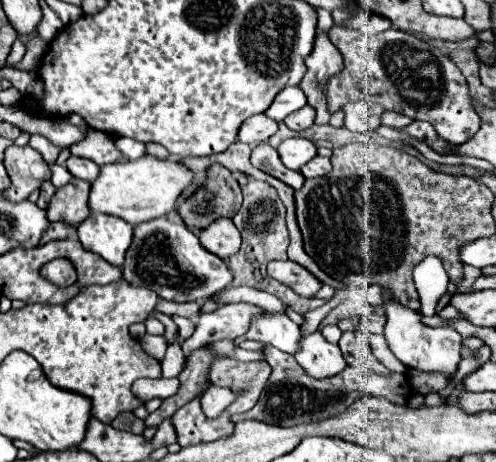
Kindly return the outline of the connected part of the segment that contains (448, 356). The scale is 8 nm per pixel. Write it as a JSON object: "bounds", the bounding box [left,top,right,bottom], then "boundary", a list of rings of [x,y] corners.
{"bounds":[381,288,463,378],"boundary":[[[387,288],[381,290],[383,298],[383,310],[387,316],[385,324],[385,338],[391,348],[391,352],[407,366],[425,370],[425,372],[443,372],[449,378],[453,378],[459,360],[461,360],[461,342],[463,338],[455,332],[451,326],[429,327],[421,322],[421,314],[413,312],[411,308],[405,308]]]}

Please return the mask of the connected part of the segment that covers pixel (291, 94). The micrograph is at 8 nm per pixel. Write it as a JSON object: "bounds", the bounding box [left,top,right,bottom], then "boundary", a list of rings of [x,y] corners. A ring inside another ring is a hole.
{"bounds":[267,86,307,122],"boundary":[[[299,86],[295,88],[283,88],[279,94],[277,94],[277,100],[273,100],[273,104],[267,108],[267,116],[281,122],[285,120],[291,112],[303,108],[307,104],[305,100],[305,92],[301,92]]]}

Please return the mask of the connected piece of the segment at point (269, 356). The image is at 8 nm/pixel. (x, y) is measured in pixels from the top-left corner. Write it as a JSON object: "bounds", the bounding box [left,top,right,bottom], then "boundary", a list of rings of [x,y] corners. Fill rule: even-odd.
{"bounds":[233,330,411,426],"boundary":[[[345,330],[341,336],[341,352],[347,362],[345,370],[339,372],[337,376],[325,378],[325,380],[313,380],[309,374],[303,372],[303,368],[297,364],[293,356],[287,352],[281,352],[279,348],[273,348],[269,344],[263,346],[263,356],[265,362],[271,366],[271,376],[261,392],[259,402],[247,410],[245,414],[239,414],[233,420],[259,420],[267,424],[277,424],[277,426],[297,426],[297,424],[309,424],[313,420],[325,420],[329,416],[335,416],[337,412],[345,412],[349,404],[355,404],[361,396],[373,394],[373,396],[385,396],[393,404],[407,404],[407,398],[411,394],[411,384],[405,374],[397,374],[387,370],[371,352],[369,344],[357,336],[353,330]]]}

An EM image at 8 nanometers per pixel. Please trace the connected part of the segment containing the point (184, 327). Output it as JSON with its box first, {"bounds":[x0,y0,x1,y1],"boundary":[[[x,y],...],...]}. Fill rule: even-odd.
{"bounds":[171,316,195,340],"boundary":[[[171,316],[171,320],[179,326],[179,334],[181,334],[181,340],[189,338],[195,330],[195,324],[189,320],[189,318],[181,318],[181,316]]]}

